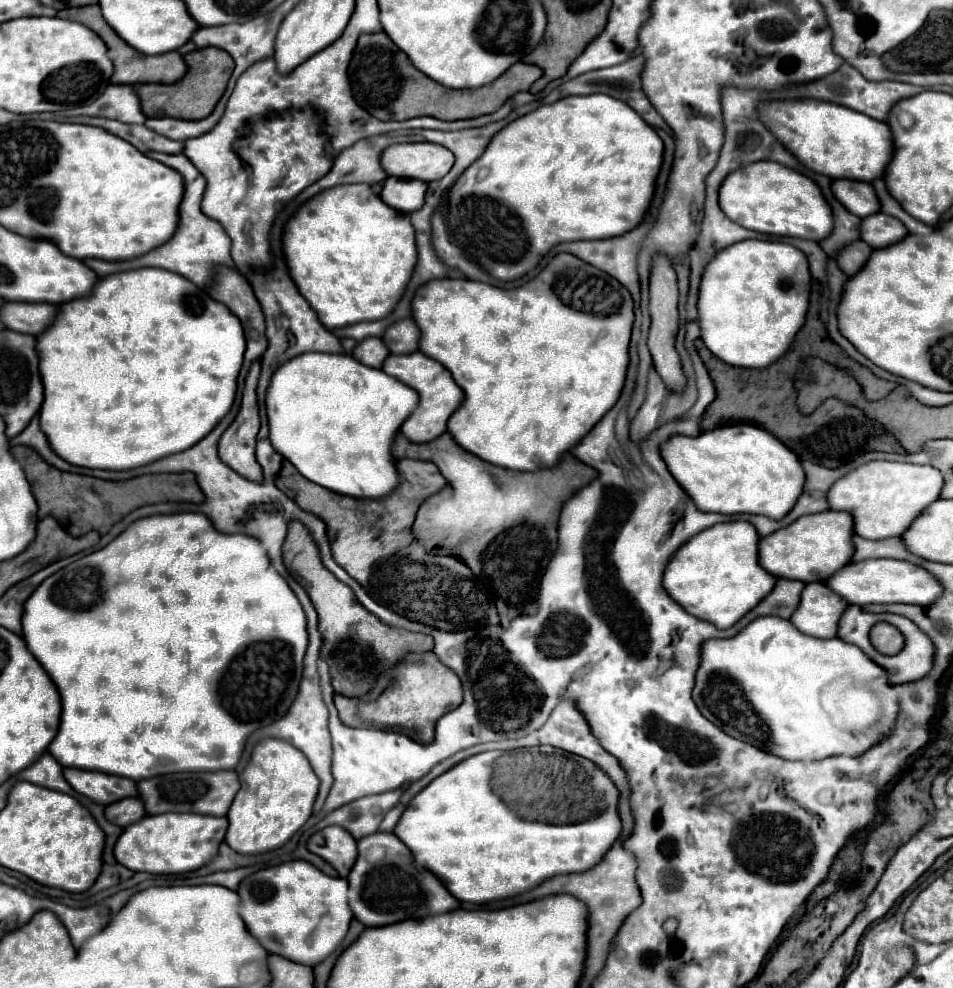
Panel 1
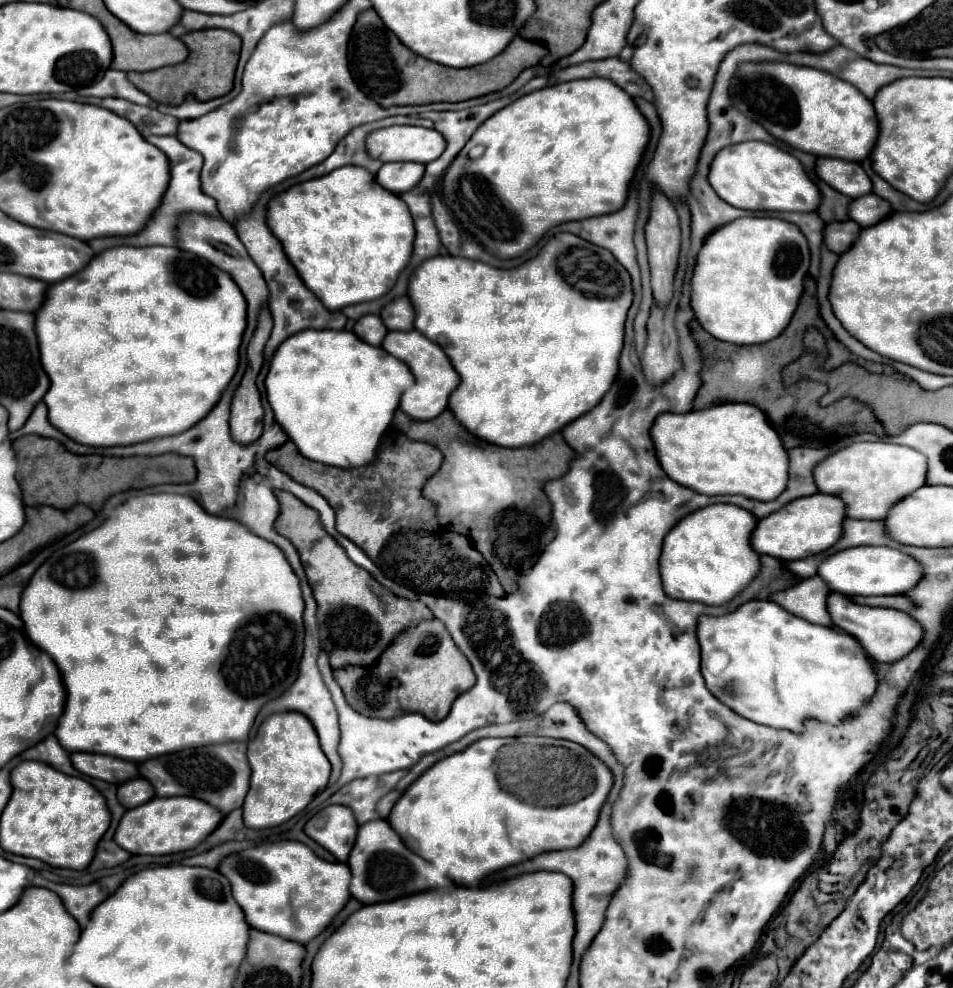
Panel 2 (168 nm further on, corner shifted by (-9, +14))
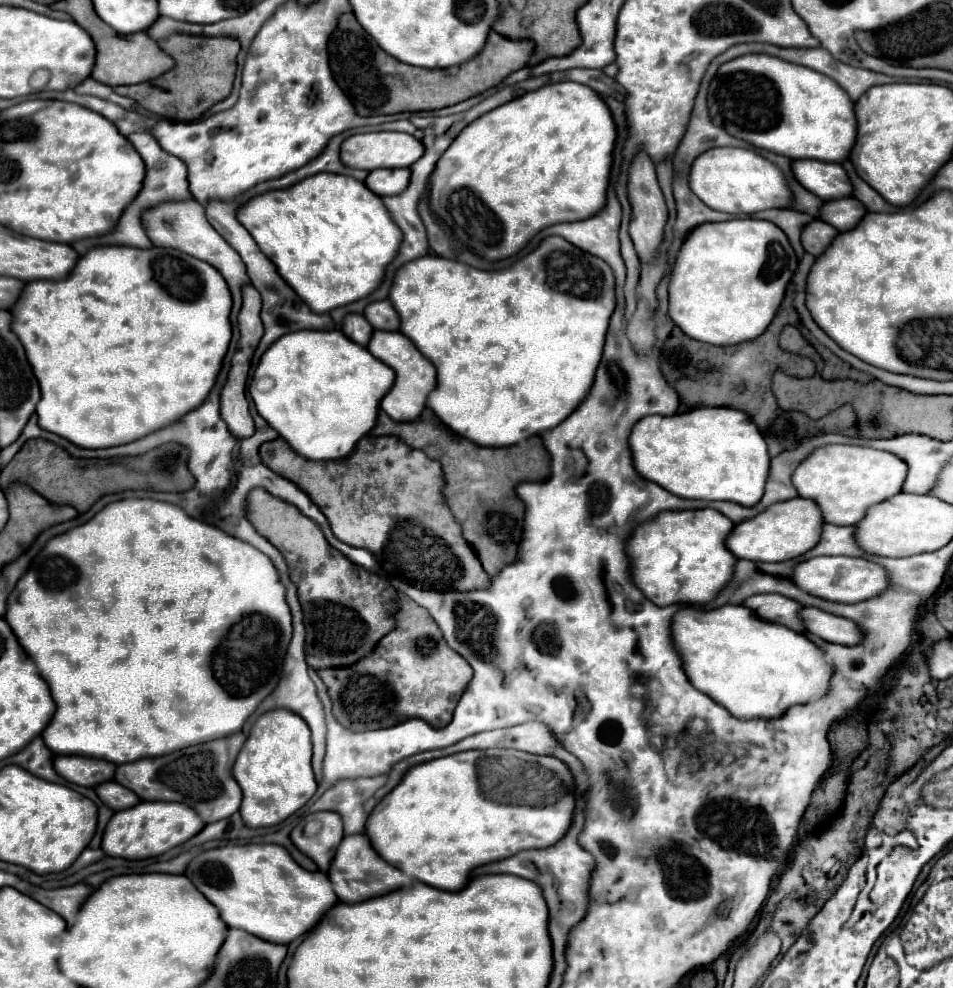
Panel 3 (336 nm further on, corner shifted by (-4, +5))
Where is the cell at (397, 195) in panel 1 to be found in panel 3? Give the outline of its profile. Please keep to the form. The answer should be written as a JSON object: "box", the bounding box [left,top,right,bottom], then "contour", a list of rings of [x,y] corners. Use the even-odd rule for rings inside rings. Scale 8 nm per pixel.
{"box":[366,169,410,195],"contour":[[[378,169],[366,177],[366,187],[380,195],[398,195],[410,183],[410,169]]]}

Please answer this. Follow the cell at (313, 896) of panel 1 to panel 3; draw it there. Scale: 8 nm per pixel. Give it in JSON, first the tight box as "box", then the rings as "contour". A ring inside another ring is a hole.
{"box":[186,845,338,945],"contour":[[[228,845],[204,851],[198,855],[186,871],[186,877],[198,885],[198,889],[206,895],[206,899],[216,905],[220,911],[220,917],[226,921],[228,927],[248,931],[264,941],[278,943],[278,945],[290,945],[294,939],[302,937],[310,929],[314,929],[320,919],[326,915],[328,909],[332,909],[338,903],[338,897],[334,895],[330,877],[322,871],[306,871],[300,867],[286,847],[282,845]]]}

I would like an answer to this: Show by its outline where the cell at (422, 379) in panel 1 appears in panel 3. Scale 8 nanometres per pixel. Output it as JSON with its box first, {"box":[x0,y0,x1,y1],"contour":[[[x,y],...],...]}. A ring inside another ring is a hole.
{"box":[368,331,436,421],"contour":[[[374,331],[374,337],[370,339],[368,351],[380,359],[382,363],[386,363],[388,367],[392,367],[396,371],[396,381],[392,385],[392,389],[388,391],[388,395],[382,399],[380,407],[394,419],[394,421],[416,421],[422,411],[426,409],[426,399],[428,395],[436,389],[436,367],[430,365],[430,361],[418,353],[418,349],[414,347],[414,343],[402,335],[402,333],[378,333]]]}

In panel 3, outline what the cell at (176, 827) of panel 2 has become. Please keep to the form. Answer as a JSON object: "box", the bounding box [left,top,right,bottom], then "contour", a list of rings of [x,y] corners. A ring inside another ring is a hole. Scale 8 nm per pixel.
{"box":[102,801,206,859],"contour":[[[140,801],[138,807],[114,813],[102,837],[102,849],[110,857],[150,859],[186,843],[188,839],[198,835],[204,827],[206,823],[188,805],[164,803],[164,801],[152,801],[152,803]]]}

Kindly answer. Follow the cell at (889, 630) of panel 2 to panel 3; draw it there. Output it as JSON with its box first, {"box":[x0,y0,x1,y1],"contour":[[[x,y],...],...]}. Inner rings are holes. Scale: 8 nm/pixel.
{"box":[802,607,864,645],"contour":[[[804,607],[802,619],[808,631],[822,637],[824,641],[840,645],[860,645],[864,641],[864,631],[852,619],[830,615],[828,611],[816,607]]]}

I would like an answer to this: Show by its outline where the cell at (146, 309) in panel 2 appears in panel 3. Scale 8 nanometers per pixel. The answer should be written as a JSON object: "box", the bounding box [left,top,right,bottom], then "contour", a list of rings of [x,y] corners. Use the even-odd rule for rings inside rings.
{"box":[12,247,232,449],"contour":[[[98,247],[78,259],[78,265],[74,267],[74,273],[70,273],[70,277],[62,281],[32,281],[30,285],[26,285],[26,293],[22,293],[22,301],[14,305],[12,317],[14,317],[16,335],[26,349],[26,357],[42,389],[42,399],[36,407],[40,427],[72,441],[78,447],[104,449],[104,447],[132,443],[136,439],[142,439],[158,429],[164,429],[176,423],[190,409],[198,407],[208,397],[210,389],[216,383],[216,377],[222,369],[222,361],[228,351],[228,343],[232,339],[230,309],[232,309],[230,289],[226,281],[222,281],[222,275],[212,265],[206,265],[204,261],[198,261],[182,251],[162,249],[162,247],[152,247],[152,249]]]}

